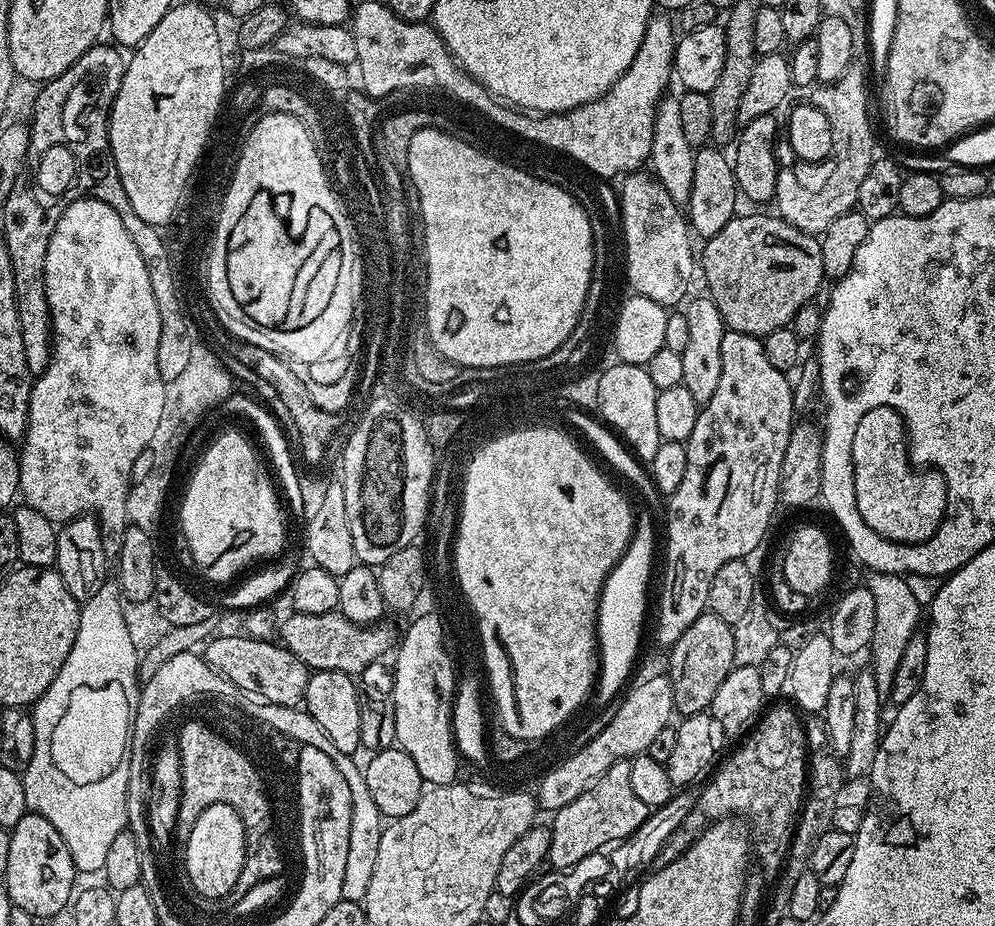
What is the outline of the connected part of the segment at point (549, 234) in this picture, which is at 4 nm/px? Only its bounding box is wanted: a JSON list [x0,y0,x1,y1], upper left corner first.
[408,126,595,368]

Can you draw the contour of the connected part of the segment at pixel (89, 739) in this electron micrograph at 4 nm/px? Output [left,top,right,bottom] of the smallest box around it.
[22,582,142,874]

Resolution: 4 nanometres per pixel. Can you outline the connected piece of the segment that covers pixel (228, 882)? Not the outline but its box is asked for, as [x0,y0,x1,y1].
[183,804,249,902]

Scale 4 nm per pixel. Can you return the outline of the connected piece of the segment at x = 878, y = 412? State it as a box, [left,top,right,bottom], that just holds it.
[851,406,948,544]

